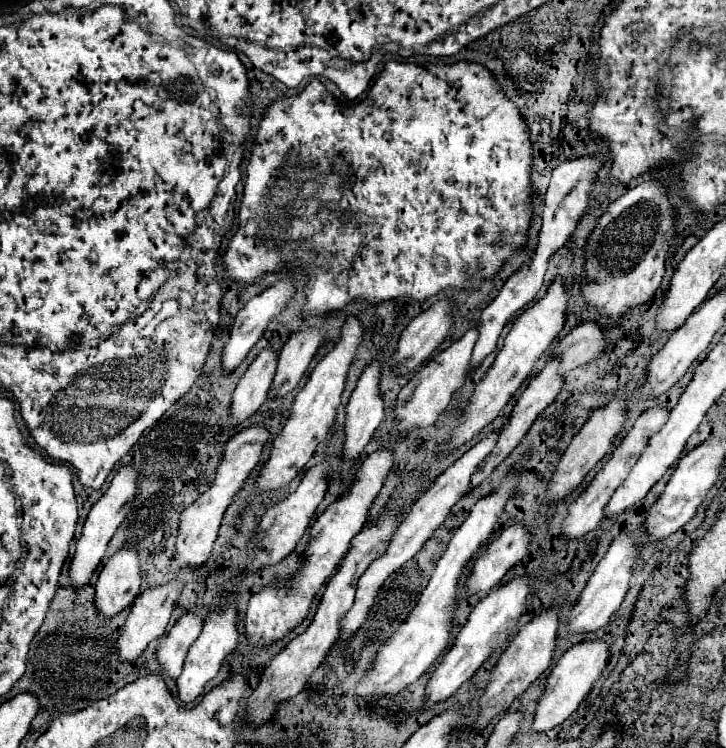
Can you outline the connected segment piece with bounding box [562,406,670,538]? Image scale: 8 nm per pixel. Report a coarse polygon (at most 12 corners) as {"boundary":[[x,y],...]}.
{"boundary":[[666,406],[640,414],[592,484],[570,504],[566,538],[580,538],[604,520],[606,502],[628,478]]}

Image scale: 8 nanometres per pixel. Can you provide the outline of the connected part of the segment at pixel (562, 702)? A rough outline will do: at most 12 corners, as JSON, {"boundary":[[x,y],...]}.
{"boundary":[[604,640],[568,648],[552,668],[534,730],[564,722],[610,662]]}

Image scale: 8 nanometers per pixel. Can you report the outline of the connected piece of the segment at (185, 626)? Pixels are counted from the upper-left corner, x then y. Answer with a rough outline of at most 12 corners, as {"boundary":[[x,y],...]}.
{"boundary":[[188,612],[158,648],[158,662],[178,678],[202,620]]}

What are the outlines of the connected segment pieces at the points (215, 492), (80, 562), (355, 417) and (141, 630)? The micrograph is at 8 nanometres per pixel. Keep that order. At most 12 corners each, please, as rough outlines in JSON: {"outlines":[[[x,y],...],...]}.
{"outlines":[[[252,424],[224,444],[212,486],[182,512],[174,564],[208,560],[226,508],[270,438]],[[122,466],[92,506],[70,562],[88,584],[130,512],[138,472]],[[370,362],[346,406],[346,468],[384,418],[382,364]],[[182,582],[148,588],[136,598],[118,656],[136,660],[166,632]]]}

